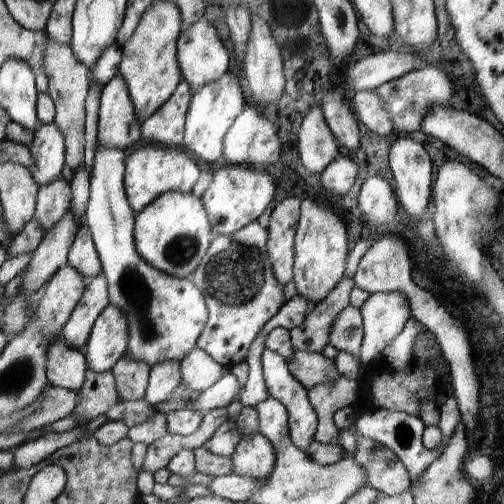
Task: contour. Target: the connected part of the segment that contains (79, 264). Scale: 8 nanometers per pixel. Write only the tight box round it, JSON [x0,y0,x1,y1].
[67,222,103,280]

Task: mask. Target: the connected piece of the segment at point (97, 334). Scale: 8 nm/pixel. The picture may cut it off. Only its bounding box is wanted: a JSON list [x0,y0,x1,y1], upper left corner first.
[82,304,129,373]

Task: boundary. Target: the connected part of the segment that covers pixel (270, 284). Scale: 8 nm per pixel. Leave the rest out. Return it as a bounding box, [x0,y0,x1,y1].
[190,221,286,368]

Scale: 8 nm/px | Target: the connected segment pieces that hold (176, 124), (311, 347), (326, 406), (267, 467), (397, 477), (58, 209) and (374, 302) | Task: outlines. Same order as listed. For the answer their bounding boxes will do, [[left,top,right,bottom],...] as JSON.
[[141,80,190,148],[289,276,355,353],[307,375,362,444],[232,432,276,479],[348,418,412,497],[36,177,71,231],[359,292,411,367]]

